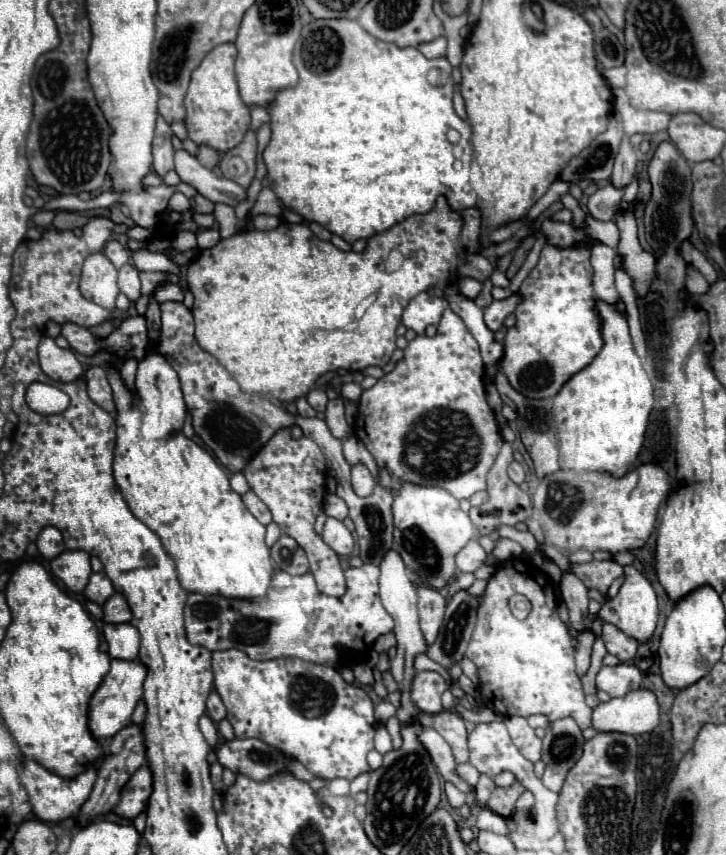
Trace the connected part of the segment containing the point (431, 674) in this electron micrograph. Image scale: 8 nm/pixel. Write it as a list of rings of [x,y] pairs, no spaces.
[[[420,671],[412,683],[412,699],[424,713],[442,711],[442,693],[448,689],[446,679],[436,671]]]

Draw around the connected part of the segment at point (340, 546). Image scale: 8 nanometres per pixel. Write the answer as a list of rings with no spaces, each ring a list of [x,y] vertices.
[[[328,517],[326,525],[324,525],[324,533],[322,533],[324,543],[334,549],[338,555],[348,557],[354,551],[354,537],[352,533],[344,527],[342,521]]]

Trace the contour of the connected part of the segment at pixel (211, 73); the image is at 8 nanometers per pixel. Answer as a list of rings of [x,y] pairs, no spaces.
[[[222,43],[214,47],[204,61],[192,71],[190,87],[186,93],[186,129],[188,137],[200,147],[212,147],[218,153],[226,153],[244,139],[244,131],[250,129],[250,109],[244,105],[238,93],[238,83],[234,77],[234,43]]]

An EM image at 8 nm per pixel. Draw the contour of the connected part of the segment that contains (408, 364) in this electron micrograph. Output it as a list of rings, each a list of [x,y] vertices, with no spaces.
[[[449,308],[444,311],[438,333],[432,339],[426,335],[412,339],[404,349],[402,363],[398,361],[394,371],[378,379],[374,387],[362,391],[358,419],[358,423],[364,423],[368,439],[364,447],[372,453],[378,467],[386,469],[394,481],[442,487],[456,499],[468,499],[486,489],[486,473],[504,443],[502,435],[498,437],[494,411],[486,403],[484,361],[480,357],[478,343],[462,319]]]

